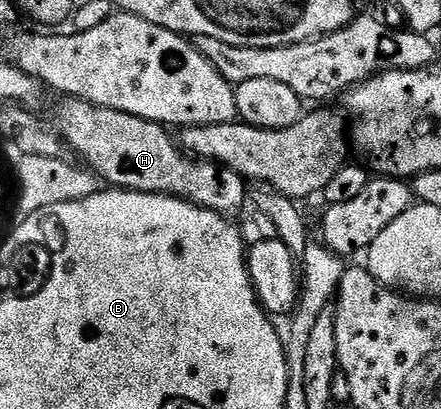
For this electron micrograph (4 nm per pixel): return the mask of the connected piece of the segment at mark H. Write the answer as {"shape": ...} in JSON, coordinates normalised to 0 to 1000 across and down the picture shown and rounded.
{"shape":[[[175,244],[143,247],[141,271],[132,279],[127,315],[141,330],[143,342],[168,364],[170,379],[197,408],[220,425],[224,438],[240,435],[252,457],[272,465],[315,465],[338,474],[379,474],[392,484],[415,484],[420,494],[433,494],[456,504],[460,513],[478,513],[492,523],[540,528],[549,501],[562,494],[562,445],[528,416],[497,396],[478,396],[474,386],[442,386],[415,367],[379,311],[358,298],[331,298],[281,274],[261,269],[231,269],[224,259],[211,259],[206,249]]]}

